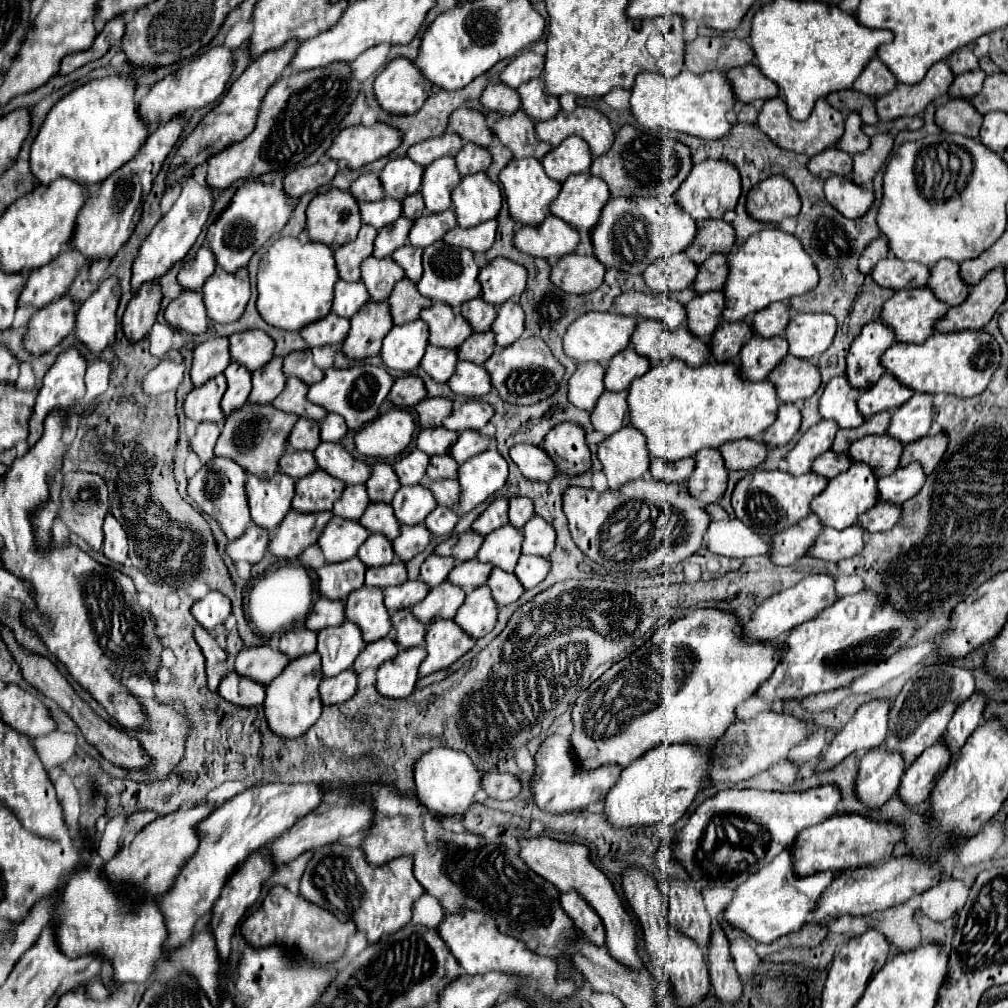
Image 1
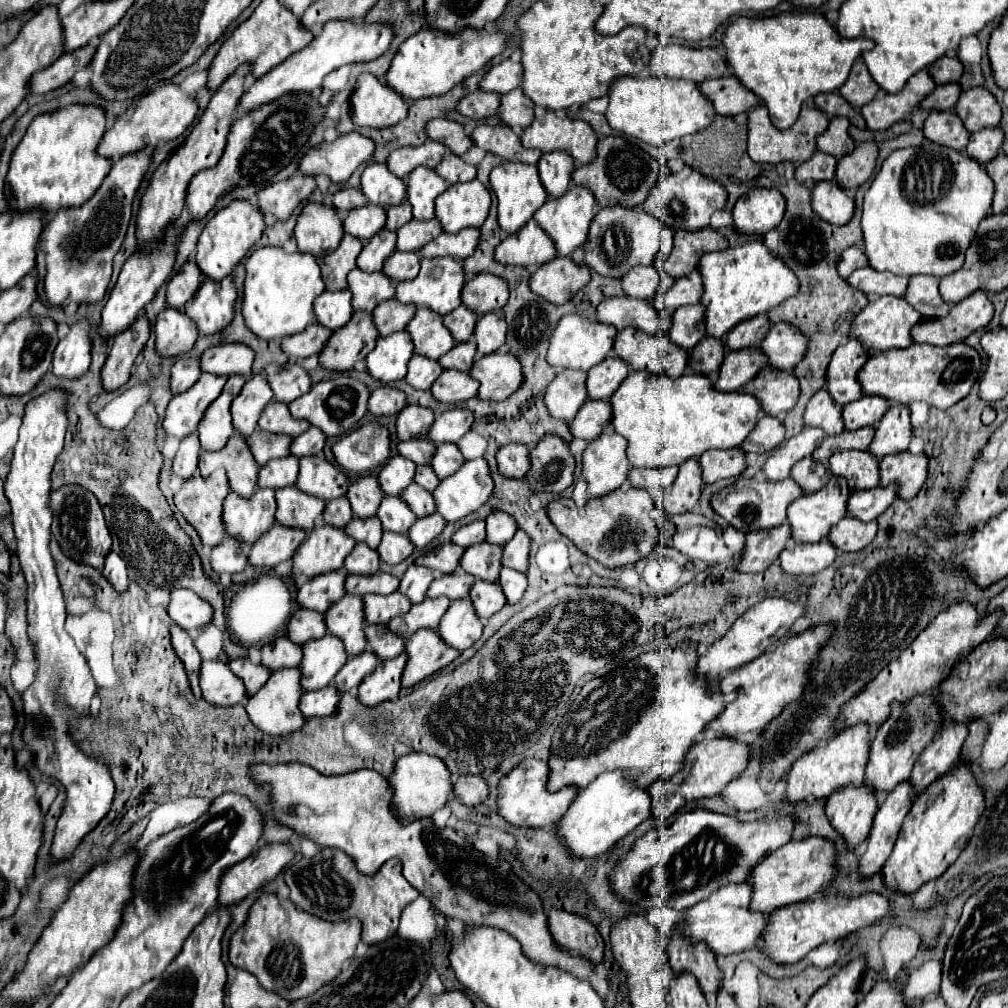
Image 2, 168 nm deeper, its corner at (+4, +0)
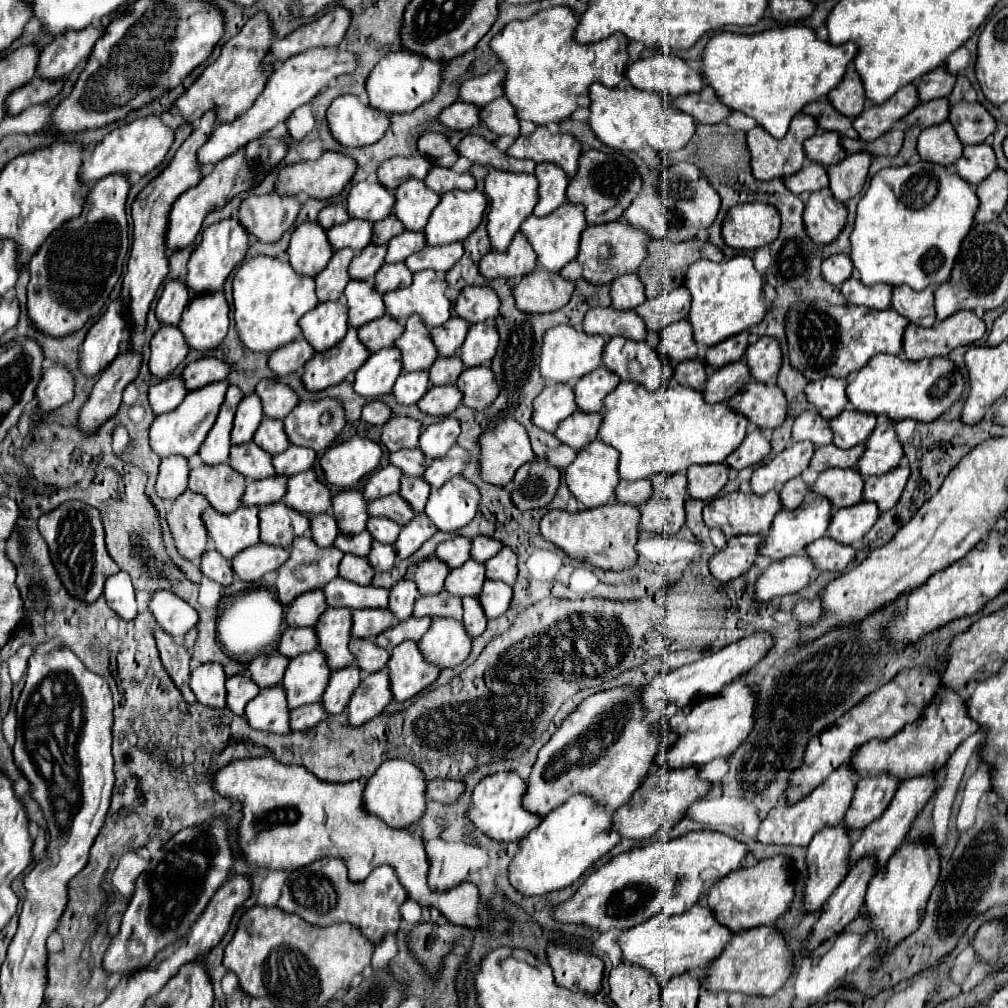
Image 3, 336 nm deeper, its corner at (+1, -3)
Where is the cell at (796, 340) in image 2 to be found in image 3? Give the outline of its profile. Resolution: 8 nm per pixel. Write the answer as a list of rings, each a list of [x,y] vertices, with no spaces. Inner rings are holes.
[[[762,336],[746,348],[746,366],[750,368],[750,376],[762,384],[774,384],[780,362],[782,352],[774,338]]]

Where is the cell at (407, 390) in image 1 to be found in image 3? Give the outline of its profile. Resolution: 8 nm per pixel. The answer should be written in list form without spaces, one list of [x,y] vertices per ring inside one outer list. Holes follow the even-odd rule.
[[[380,400],[368,402],[360,414],[360,420],[366,424],[372,424],[372,426],[384,426],[388,422],[388,418],[390,418],[390,408]]]

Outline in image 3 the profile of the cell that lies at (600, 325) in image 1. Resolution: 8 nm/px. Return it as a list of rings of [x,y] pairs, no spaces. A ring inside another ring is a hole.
[[[556,326],[550,328],[544,336],[542,354],[540,354],[540,372],[546,376],[548,382],[560,382],[560,384],[574,384],[584,374],[596,370],[602,366],[602,350],[604,350],[604,338],[602,336],[586,336],[582,330],[576,330],[572,326]]]

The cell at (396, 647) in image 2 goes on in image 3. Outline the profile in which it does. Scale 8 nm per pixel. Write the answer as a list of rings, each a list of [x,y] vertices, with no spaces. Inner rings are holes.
[[[352,638],[350,640],[350,652],[354,654],[356,666],[364,672],[380,672],[386,668],[386,662],[390,658],[388,650],[378,648],[370,638]]]

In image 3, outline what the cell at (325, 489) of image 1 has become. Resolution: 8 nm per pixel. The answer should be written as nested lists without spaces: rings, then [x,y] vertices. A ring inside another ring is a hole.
[[[270,504],[260,508],[260,542],[280,548],[290,548],[292,540],[310,532],[308,516],[290,510],[286,504]]]

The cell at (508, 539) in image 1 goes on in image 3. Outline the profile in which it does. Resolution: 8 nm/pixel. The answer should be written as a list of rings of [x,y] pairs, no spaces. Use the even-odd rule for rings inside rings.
[[[468,560],[460,568],[452,570],[444,582],[444,588],[450,596],[478,596],[484,584],[484,564]]]

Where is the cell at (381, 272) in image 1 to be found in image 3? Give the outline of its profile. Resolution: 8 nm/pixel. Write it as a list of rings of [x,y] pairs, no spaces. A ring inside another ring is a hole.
[[[350,280],[344,290],[348,302],[348,324],[360,328],[376,318],[384,316],[384,302],[382,294],[378,294],[372,282],[364,280]]]

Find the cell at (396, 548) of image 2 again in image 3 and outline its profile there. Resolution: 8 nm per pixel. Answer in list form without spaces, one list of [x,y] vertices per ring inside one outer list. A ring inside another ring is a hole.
[[[372,542],[370,554],[368,554],[368,562],[376,572],[388,572],[392,570],[394,562],[396,562],[396,554],[394,548],[390,544],[380,544],[380,542]]]

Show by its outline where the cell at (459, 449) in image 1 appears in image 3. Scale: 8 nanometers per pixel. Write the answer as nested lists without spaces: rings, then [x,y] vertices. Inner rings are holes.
[[[438,458],[432,460],[432,464],[424,470],[422,478],[430,484],[432,490],[444,486],[450,478],[458,476],[462,470],[462,462],[460,460],[450,460],[450,458]]]

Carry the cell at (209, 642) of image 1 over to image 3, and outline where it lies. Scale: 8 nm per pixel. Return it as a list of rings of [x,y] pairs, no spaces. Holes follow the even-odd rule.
[[[154,626],[152,630],[154,634],[154,640],[156,640],[156,646],[158,646],[158,652],[160,652],[160,660],[166,668],[166,672],[170,674],[170,678],[174,680],[176,688],[182,692],[184,700],[188,704],[194,704],[196,698],[188,686],[188,680],[190,680],[190,656],[186,652],[186,648],[178,642],[174,642],[166,632],[162,632],[162,628]]]

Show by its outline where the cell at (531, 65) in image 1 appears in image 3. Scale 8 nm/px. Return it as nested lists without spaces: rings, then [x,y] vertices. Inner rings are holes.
[[[494,70],[470,80],[464,80],[458,92],[462,102],[474,102],[476,106],[486,106],[488,102],[502,96],[502,78],[504,70]]]

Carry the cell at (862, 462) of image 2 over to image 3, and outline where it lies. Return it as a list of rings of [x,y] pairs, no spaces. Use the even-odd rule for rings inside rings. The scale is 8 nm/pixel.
[[[830,468],[818,476],[818,480],[810,486],[810,492],[832,502],[834,508],[854,506],[862,498],[864,478],[856,472],[856,468]]]

